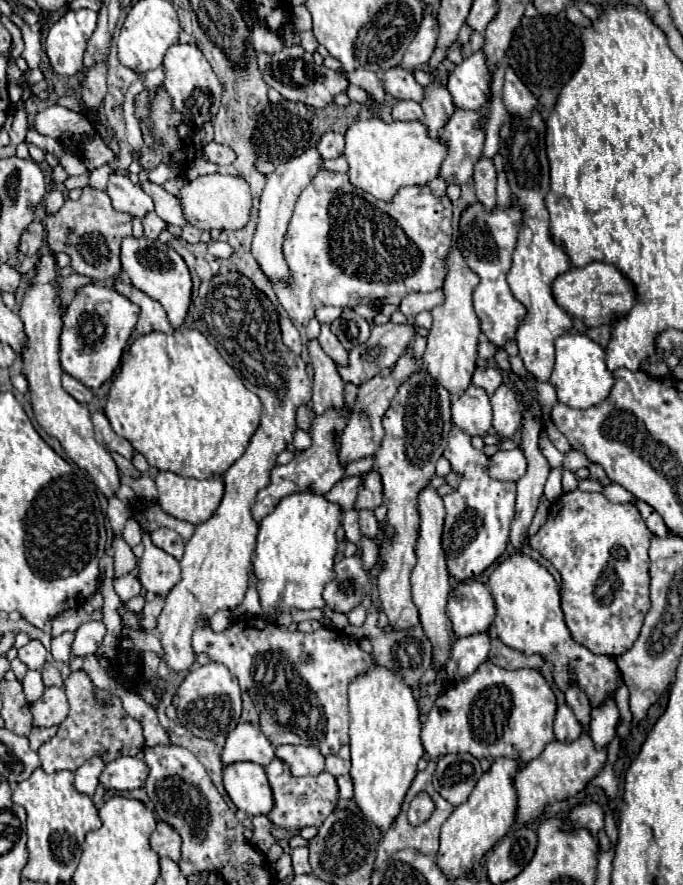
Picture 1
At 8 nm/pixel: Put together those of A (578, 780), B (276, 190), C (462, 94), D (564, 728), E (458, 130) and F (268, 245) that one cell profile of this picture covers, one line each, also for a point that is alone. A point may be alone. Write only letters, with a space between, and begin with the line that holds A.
A
B F
C
D
E

